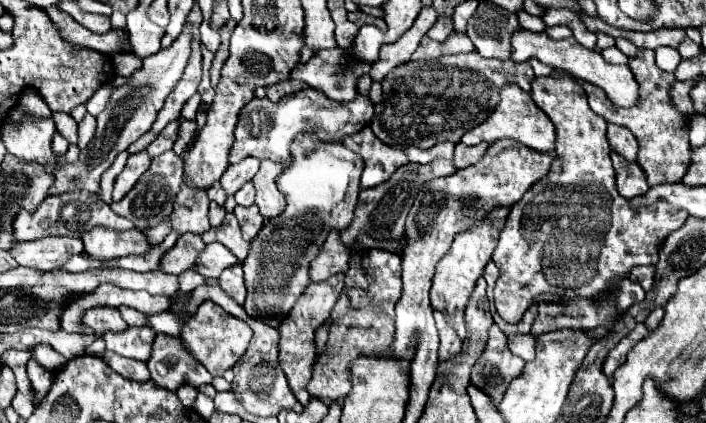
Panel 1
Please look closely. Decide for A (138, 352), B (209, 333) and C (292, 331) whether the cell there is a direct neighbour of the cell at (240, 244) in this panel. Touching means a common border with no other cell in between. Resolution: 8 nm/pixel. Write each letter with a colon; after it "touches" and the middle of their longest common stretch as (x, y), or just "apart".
A: apart
B: apart
C: apart

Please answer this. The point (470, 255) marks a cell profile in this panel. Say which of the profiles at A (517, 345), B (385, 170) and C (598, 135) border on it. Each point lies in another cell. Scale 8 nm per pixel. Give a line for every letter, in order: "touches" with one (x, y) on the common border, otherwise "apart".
A: apart
B: apart
C: touches (499, 232)

